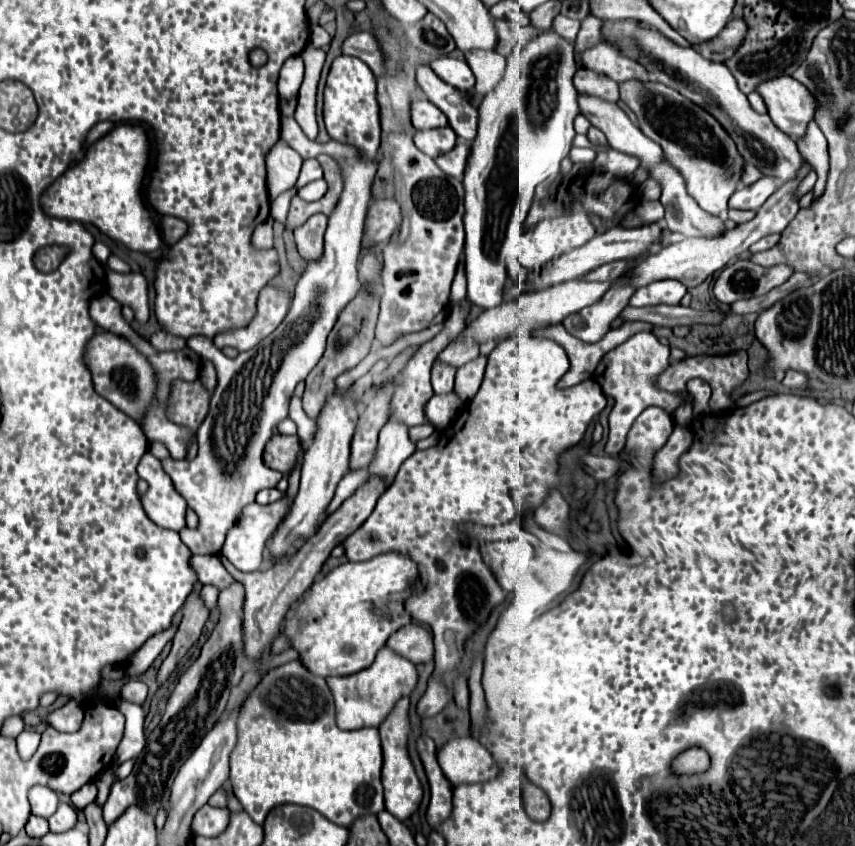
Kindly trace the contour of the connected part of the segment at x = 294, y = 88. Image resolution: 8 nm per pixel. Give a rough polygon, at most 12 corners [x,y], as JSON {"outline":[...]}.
{"outline":[[300,56],[290,58],[280,70],[280,98],[292,100],[304,76]]}

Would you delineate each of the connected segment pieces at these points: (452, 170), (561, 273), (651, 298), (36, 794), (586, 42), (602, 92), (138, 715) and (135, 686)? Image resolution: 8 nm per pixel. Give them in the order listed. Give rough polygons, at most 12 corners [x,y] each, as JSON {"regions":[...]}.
{"regions":[[[456,144],[434,162],[452,178],[462,178],[470,154],[468,144]],[[658,222],[610,228],[582,248],[544,264],[524,284],[506,284],[504,300],[542,290],[658,242]],[[658,280],[636,290],[632,306],[678,305],[686,286]],[[34,786],[28,802],[34,816],[50,818],[58,808],[58,794]],[[594,16],[582,22],[576,36],[576,52],[596,46],[600,20]],[[582,68],[576,90],[618,98],[618,84],[608,76]],[[120,702],[126,732],[114,762],[122,764],[142,752],[142,706]],[[136,678],[123,686],[121,698],[141,704],[147,685]]]}

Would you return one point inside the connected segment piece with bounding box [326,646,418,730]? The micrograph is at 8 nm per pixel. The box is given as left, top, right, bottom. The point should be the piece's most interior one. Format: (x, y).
(363, 699)

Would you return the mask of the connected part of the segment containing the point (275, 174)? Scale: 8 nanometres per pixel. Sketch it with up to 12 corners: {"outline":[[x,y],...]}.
{"outline":[[284,140],[266,156],[270,200],[296,184],[300,154]]}

